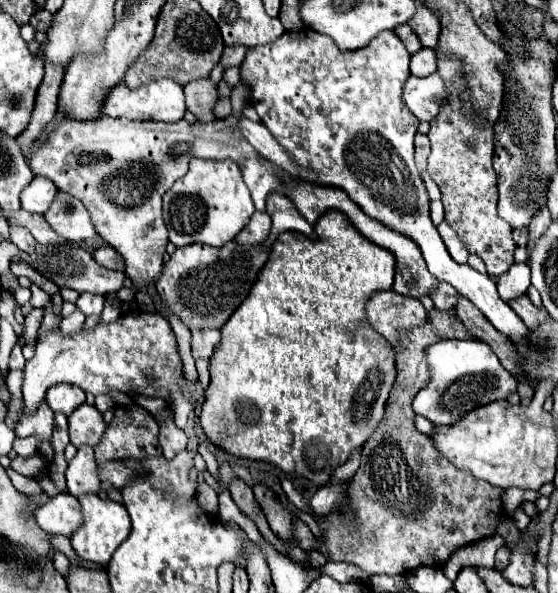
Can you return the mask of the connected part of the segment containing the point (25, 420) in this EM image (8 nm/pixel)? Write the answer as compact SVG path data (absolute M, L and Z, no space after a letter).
M46 402L40 404L40 408L34 412L34 414L26 414L22 412L20 416L20 426L16 428L18 430L18 436L40 436L42 438L42 444L40 444L40 454L46 458L46 460L52 460L52 446L48 444L50 436L52 436L52 426L54 426L54 412L50 410L50 406Z

